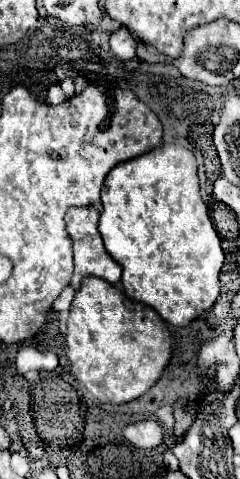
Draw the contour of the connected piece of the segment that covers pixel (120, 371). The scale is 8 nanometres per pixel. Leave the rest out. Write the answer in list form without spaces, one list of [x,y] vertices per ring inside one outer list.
[[[96,276],[82,280],[70,306],[66,356],[76,380],[100,402],[124,404],[142,396],[160,378],[170,350],[170,332],[154,308],[130,300]]]

